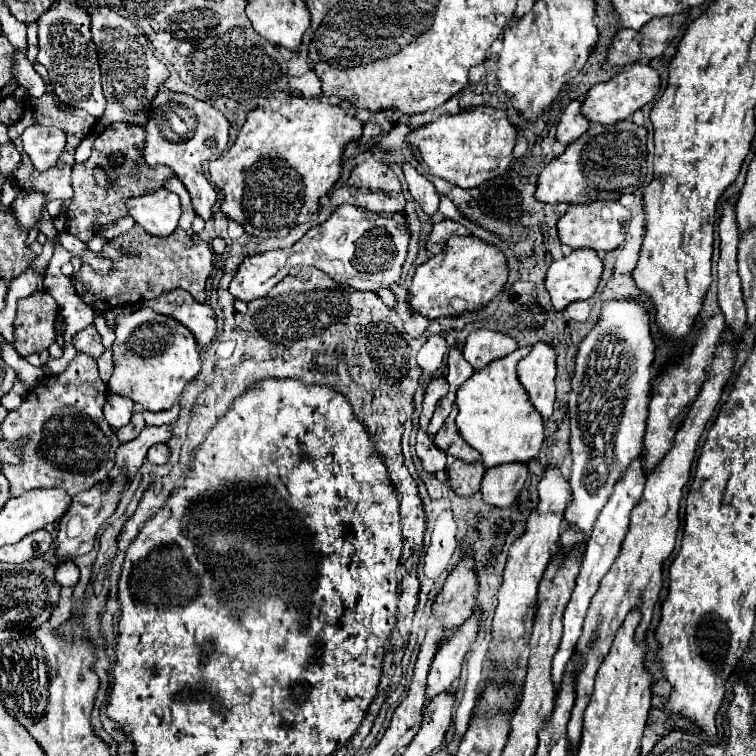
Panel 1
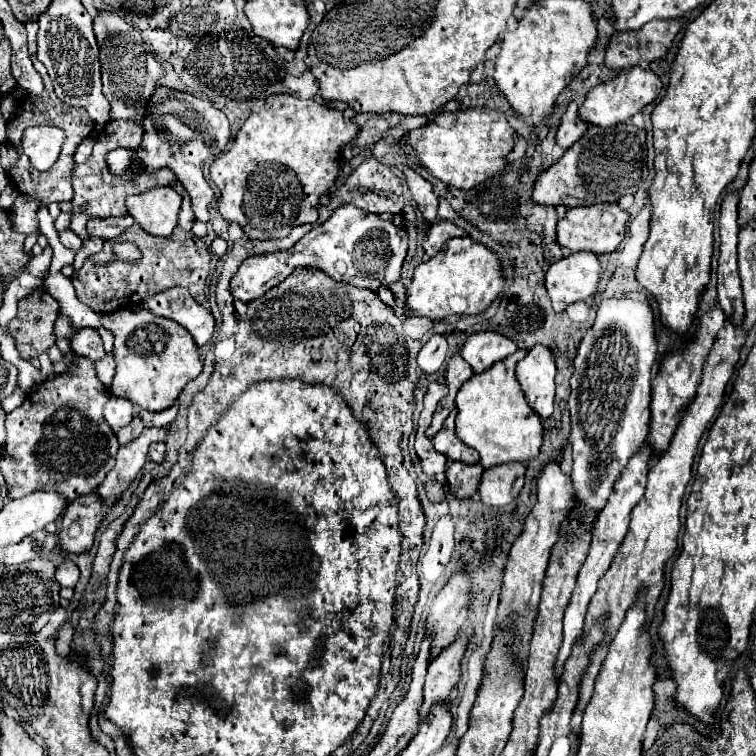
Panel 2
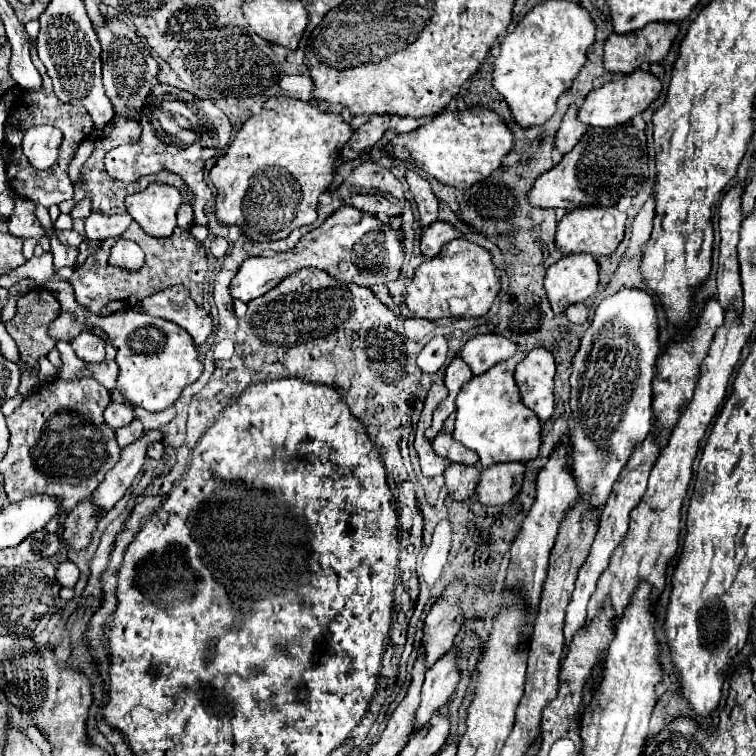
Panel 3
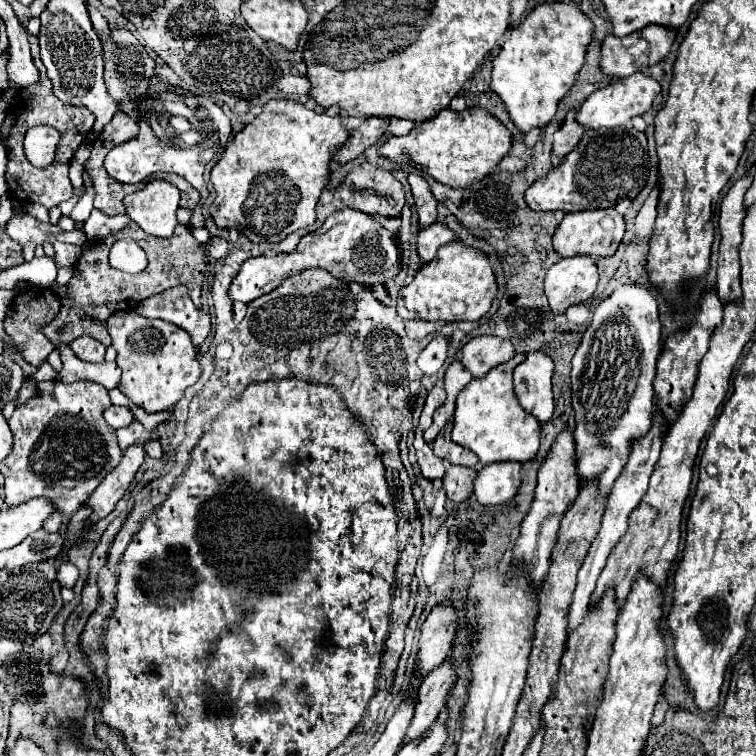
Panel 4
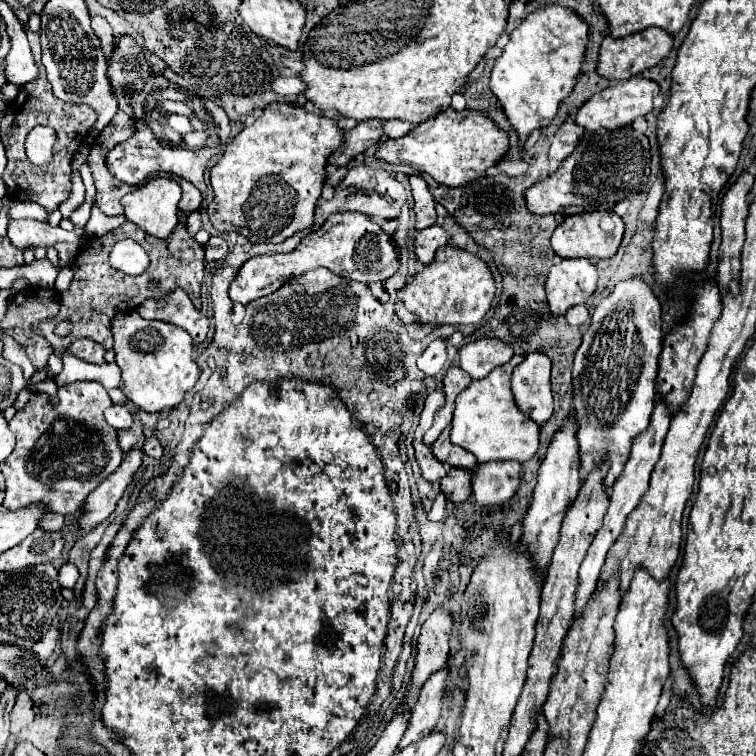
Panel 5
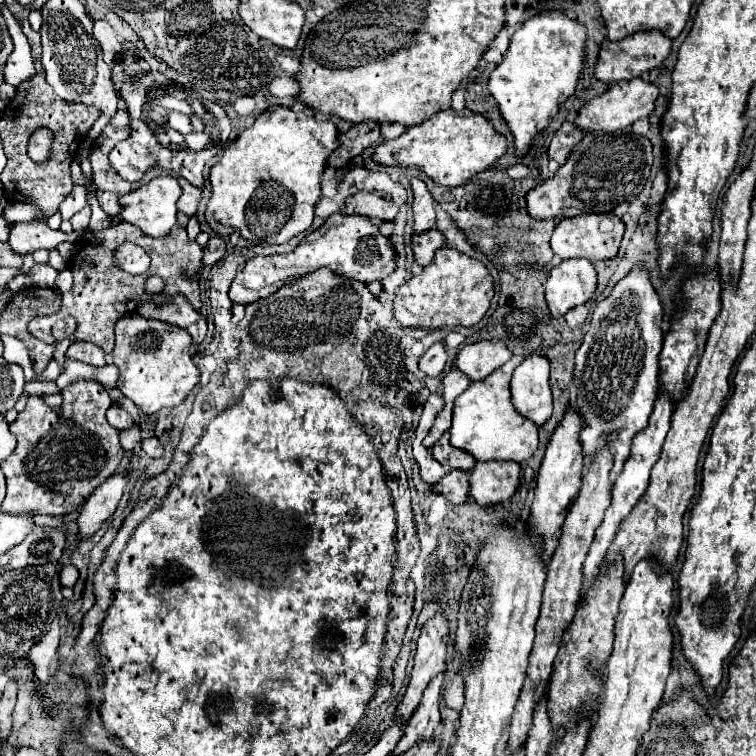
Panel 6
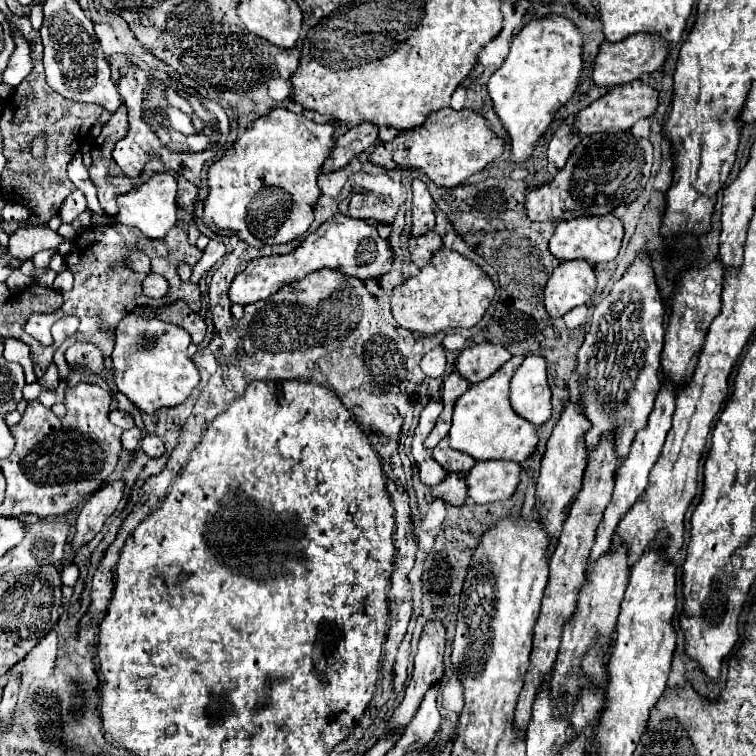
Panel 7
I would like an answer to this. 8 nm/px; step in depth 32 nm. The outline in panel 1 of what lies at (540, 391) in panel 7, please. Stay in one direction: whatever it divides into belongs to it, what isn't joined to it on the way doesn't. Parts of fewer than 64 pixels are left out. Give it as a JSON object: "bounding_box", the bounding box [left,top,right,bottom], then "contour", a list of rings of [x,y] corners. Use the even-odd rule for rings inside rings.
{"bounding_box":[518,342,556,420],"contour":[[[540,342],[534,344],[530,354],[518,362],[518,378],[530,394],[530,402],[542,414],[544,420],[552,416],[556,400],[556,354],[554,348]]]}

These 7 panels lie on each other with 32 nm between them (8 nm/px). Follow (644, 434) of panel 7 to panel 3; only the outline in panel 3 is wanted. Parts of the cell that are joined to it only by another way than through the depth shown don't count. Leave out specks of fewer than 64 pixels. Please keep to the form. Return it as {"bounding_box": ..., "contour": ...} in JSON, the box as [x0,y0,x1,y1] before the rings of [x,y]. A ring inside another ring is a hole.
{"bounding_box":[562,436,660,658],"contour":[[[648,436],[638,448],[636,452],[630,456],[628,464],[624,466],[624,472],[620,472],[616,484],[614,484],[614,490],[606,502],[606,506],[602,508],[600,512],[600,522],[598,522],[598,532],[596,532],[596,538],[592,542],[592,548],[590,548],[590,554],[586,558],[586,562],[582,564],[580,572],[578,572],[578,580],[576,580],[576,590],[572,594],[572,600],[566,608],[566,620],[564,620],[564,650],[562,650],[562,658],[568,656],[568,650],[570,650],[570,644],[572,644],[572,638],[574,634],[584,626],[584,620],[586,620],[586,604],[590,600],[590,596],[594,594],[596,590],[596,582],[600,578],[600,574],[608,568],[608,562],[616,550],[616,546],[620,544],[620,540],[626,536],[628,532],[628,522],[630,522],[630,512],[632,508],[638,504],[638,500],[644,496],[646,492],[646,484],[648,484],[648,474],[650,474],[650,468],[652,464],[656,462],[660,454],[660,448],[656,444],[656,440],[652,436]]]}

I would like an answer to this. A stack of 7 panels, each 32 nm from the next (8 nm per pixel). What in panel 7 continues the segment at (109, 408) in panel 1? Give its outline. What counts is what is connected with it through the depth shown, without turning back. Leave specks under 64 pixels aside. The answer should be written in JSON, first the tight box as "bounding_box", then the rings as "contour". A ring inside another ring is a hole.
{"bounding_box":[108,410,134,430],"contour":[[[112,410],[112,412],[108,414],[108,418],[110,418],[110,422],[112,422],[114,426],[118,426],[118,428],[122,428],[122,430],[134,428],[132,416],[130,416],[128,412],[124,412],[124,410]]]}

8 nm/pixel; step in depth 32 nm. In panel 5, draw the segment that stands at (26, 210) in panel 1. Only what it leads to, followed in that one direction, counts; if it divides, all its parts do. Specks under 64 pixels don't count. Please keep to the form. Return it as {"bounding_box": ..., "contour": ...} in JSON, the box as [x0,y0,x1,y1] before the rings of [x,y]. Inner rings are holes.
{"bounding_box":[8,220,86,250],"contour":[[[10,220],[8,238],[16,248],[24,250],[26,246],[54,246],[58,242],[82,245],[86,240],[84,230],[65,231],[60,227],[52,227],[48,222],[38,220]]]}

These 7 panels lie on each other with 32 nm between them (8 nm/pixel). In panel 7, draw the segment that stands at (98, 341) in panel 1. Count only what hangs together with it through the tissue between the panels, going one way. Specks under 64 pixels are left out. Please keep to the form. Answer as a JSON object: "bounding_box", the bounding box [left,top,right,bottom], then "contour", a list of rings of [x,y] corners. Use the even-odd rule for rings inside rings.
{"bounding_box":[66,342,104,372],"contour":[[[76,342],[66,350],[66,360],[70,364],[78,364],[88,368],[90,372],[100,372],[104,368],[104,354],[100,348],[88,342]]]}

